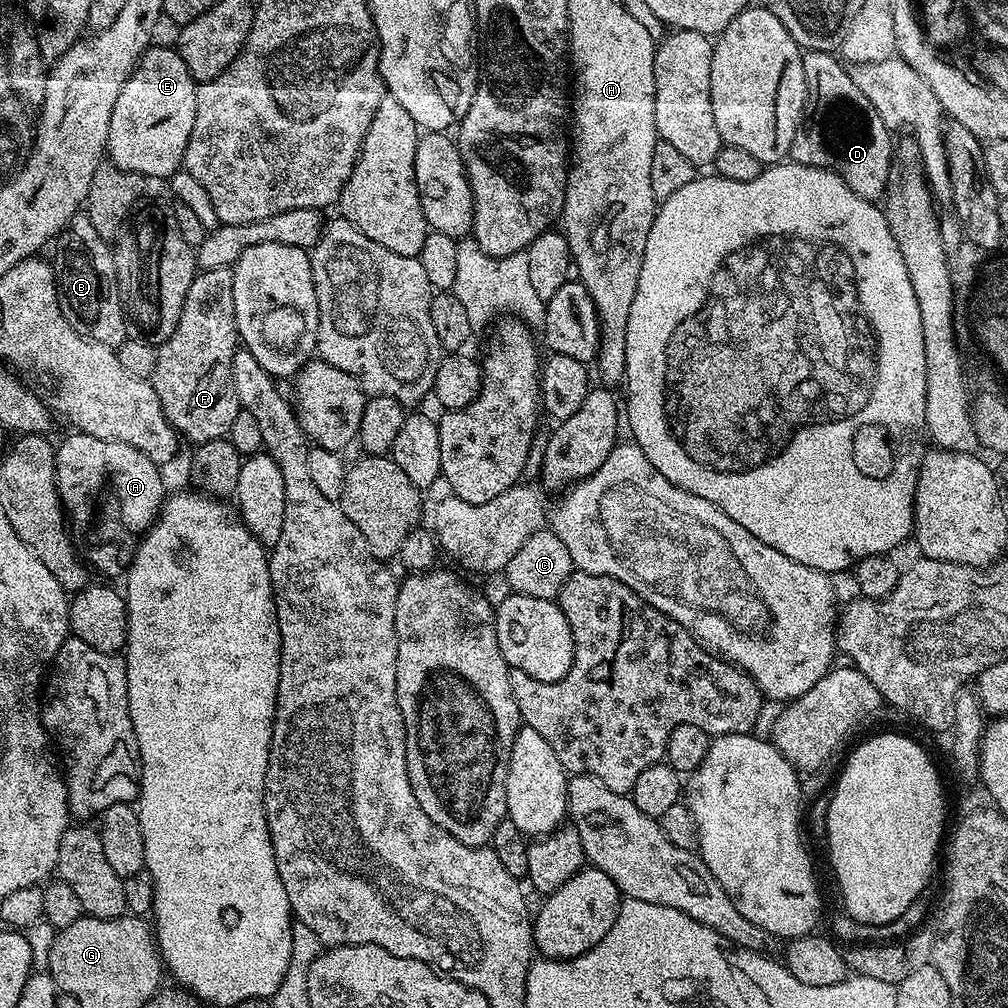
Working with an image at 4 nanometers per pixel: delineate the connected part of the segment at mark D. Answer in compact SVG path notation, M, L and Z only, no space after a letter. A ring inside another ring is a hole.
M805 51L804 69L808 79L808 102L804 106L800 128L794 134L791 163L824 168L838 174L838 178L842 178L842 182L846 182L846 186L858 194L858 198L879 201L888 187L888 176L894 163L893 133L884 125L882 118L878 118L878 110L870 106L870 98L866 98L866 94L854 86L854 78L850 78L848 68L833 53Z

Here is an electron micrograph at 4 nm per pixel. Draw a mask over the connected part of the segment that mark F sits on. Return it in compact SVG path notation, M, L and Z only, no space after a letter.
M219 268L218 270L200 270L197 271L194 282L190 282L190 290L186 290L186 302L182 306L182 314L178 318L178 326L174 326L174 334L170 334L170 338L166 338L158 345L156 349L156 365L150 377L152 381L152 389L158 394L162 410L166 414L166 418L172 423L172 427L176 429L181 437L184 436L189 440L192 446L205 444L211 440L219 440L227 437L230 425L233 424L234 418L238 418L238 414L242 411L238 402L238 394L234 390L234 382L232 381L232 363L234 362L234 354L238 351L238 333L236 331L236 315L234 314L234 278L232 277L232 268Z

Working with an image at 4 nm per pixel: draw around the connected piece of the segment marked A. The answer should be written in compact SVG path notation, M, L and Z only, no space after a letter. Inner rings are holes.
M78 431L71 435L55 445L56 489L61 505L71 531L81 545L88 547L87 563L104 576L121 575L138 538L156 523L164 507L166 491L161 469L126 442L94 438Z

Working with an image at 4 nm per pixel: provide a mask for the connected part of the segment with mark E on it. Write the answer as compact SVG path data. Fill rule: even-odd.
M175 47L147 48L114 103L107 159L122 170L138 172L145 178L170 178L181 171L190 130L194 130L197 87Z

